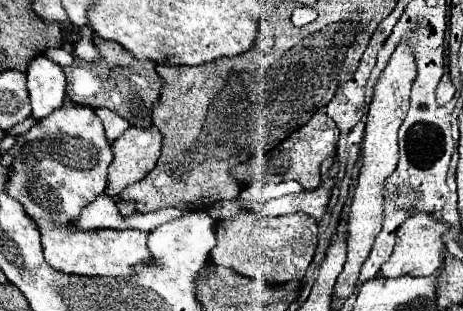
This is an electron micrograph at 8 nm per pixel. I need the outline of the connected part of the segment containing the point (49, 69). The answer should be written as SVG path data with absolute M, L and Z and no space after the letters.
M42 54L28 64L26 74L32 104L44 106L46 116L62 106L66 96L66 76L58 64Z

